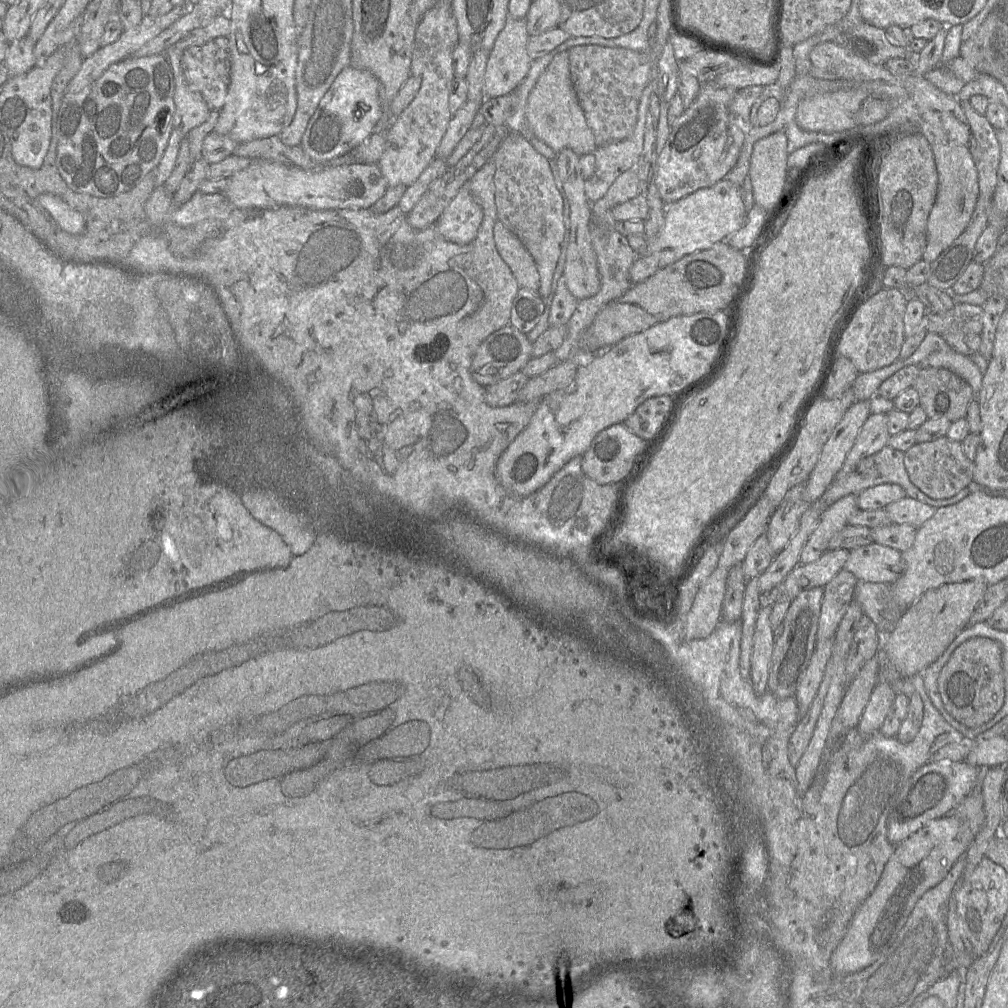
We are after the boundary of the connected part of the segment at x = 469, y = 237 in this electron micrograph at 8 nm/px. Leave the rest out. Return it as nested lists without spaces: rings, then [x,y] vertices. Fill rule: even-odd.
[[[464,185],[435,222],[446,240],[464,245],[473,241],[483,219],[483,210]]]

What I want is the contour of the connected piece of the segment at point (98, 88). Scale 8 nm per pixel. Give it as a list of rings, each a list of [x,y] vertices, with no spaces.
[[[165,54],[127,57],[77,93],[66,92],[57,114],[55,166],[75,192],[111,197],[131,190],[159,164],[173,129],[175,82]]]

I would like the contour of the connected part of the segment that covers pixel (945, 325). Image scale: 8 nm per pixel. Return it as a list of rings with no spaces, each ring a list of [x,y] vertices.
[[[956,303],[944,313],[928,312],[928,332],[939,335],[948,332],[981,334],[983,329],[983,307],[967,303]]]

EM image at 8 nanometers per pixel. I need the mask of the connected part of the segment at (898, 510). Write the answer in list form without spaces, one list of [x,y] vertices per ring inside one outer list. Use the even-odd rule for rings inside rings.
[[[909,496],[896,500],[883,509],[891,522],[910,524],[917,528],[931,519],[937,510],[937,508]]]

